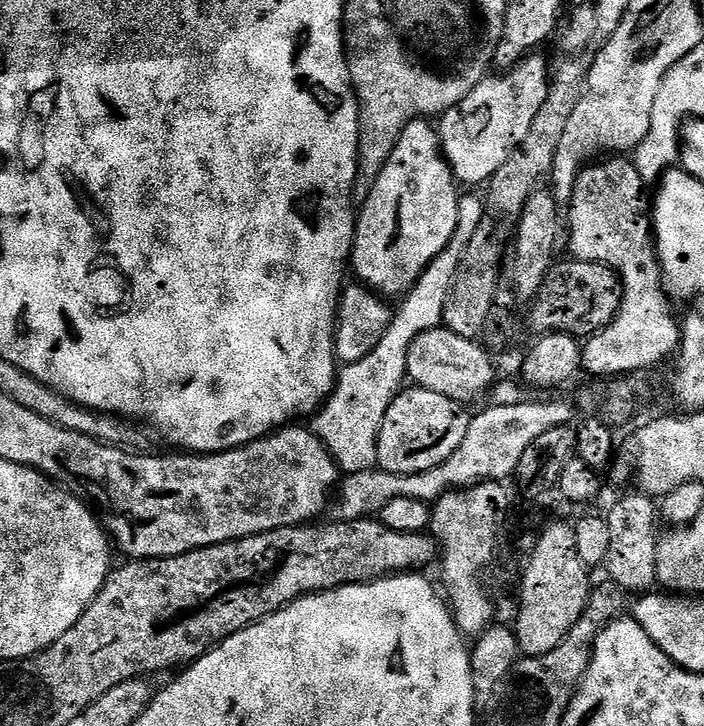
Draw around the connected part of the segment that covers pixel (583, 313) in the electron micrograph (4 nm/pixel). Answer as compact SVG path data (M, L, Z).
M568 258L565 264L553 263L552 268L546 274L546 282L540 287L540 295L536 297L532 308L532 324L541 328L541 333L566 332L577 338L587 338L595 332L601 332L618 314L624 297L624 281L620 279L619 272L608 268L604 264L591 264L585 260Z

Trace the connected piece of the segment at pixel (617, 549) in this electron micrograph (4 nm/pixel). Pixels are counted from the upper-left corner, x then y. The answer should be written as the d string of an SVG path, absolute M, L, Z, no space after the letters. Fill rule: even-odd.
M628 490L621 500L612 504L612 509L606 512L610 526L610 548L602 565L603 571L608 571L607 579L616 584L625 594L647 594L657 587L658 574L658 542L660 536L656 532L658 521L658 504L639 490Z

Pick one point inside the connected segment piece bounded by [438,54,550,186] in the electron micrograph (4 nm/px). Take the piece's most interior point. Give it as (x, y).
(476, 136)

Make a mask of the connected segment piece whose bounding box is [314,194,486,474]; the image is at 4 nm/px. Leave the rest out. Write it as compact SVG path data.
M461 195L458 206L458 226L454 230L454 238L430 262L418 278L418 282L399 301L393 311L392 321L382 334L382 342L373 352L366 354L353 364L343 365L339 369L336 386L331 396L325 400L319 412L315 413L314 431L316 437L330 450L330 454L339 465L341 473L371 472L377 467L378 434L382 426L382 418L386 410L394 402L394 398L405 387L408 375L406 358L410 350L410 342L431 328L438 328L444 322L444 307L450 286L454 282L454 274L458 270L458 262L474 234L478 230L480 220L486 215L486 204L476 196Z

